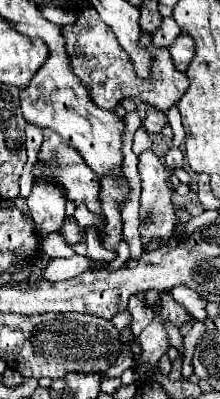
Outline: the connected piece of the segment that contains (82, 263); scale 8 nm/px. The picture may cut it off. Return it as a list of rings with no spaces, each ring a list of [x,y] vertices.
[[[71,256],[71,258],[51,258],[51,262],[47,264],[47,268],[41,272],[41,278],[51,282],[51,280],[67,280],[67,278],[75,278],[81,272],[89,270],[91,260],[85,256]]]

